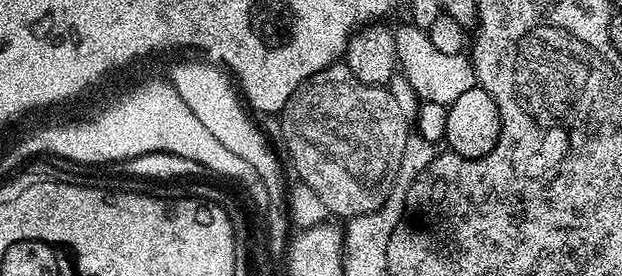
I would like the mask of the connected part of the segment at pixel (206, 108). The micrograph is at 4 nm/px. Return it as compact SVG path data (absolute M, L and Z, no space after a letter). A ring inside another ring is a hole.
M203 62L178 64L173 69L172 75L170 74L172 88L176 90L178 97L182 97L182 101L186 101L190 113L194 113L194 117L198 117L198 121L202 121L202 125L206 125L206 129L210 129L210 133L214 133L218 142L226 145L226 149L230 149L230 153L242 157L242 161L246 161L250 165L250 169L254 169L254 173L260 178L260 183L266 185L268 194L267 234L275 247L283 248L286 236L289 234L290 223L286 218L286 183L284 187L284 175L280 172L280 163L276 160L275 153L268 148L263 133L256 128L255 121L251 119L253 116L246 110L233 80L215 62Z

